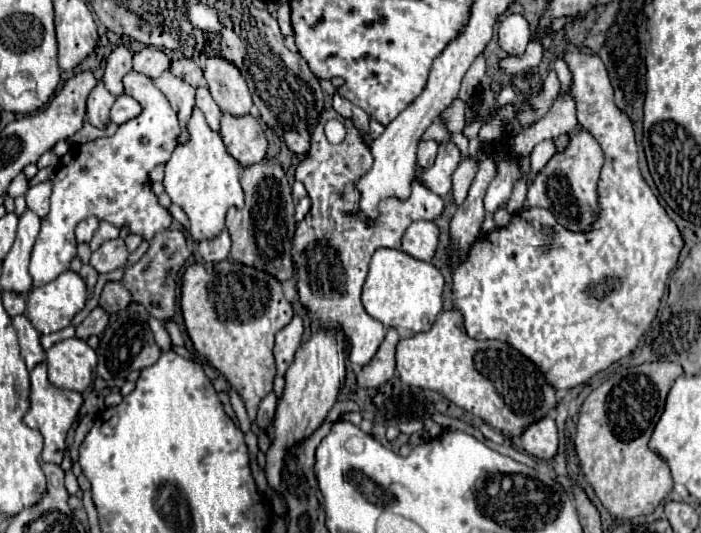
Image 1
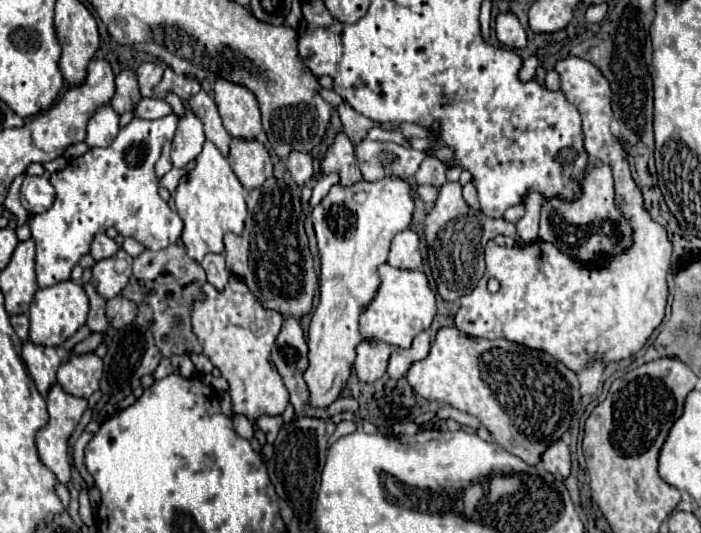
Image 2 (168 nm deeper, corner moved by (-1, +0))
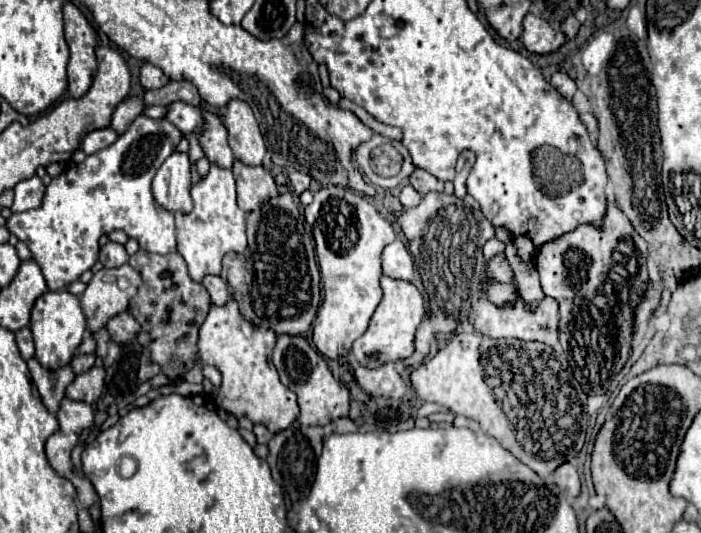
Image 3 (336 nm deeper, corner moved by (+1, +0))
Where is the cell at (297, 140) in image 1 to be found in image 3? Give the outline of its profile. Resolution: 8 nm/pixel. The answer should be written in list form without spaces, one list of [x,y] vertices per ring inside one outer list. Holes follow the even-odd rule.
[[[292,170],[292,172],[290,172],[290,182],[292,182],[292,186],[294,186],[294,192],[296,192],[296,194],[302,194],[302,192],[308,190],[308,186],[310,186],[310,176]]]

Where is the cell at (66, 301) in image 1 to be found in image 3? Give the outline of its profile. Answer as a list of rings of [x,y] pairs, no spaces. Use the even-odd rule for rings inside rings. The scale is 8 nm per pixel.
[[[56,290],[56,292],[46,292],[42,294],[36,304],[34,312],[30,318],[30,330],[34,334],[34,344],[36,344],[36,360],[48,368],[48,370],[58,370],[62,366],[68,366],[70,360],[74,358],[84,330],[86,330],[86,318],[80,308],[80,302],[74,294],[68,290]]]

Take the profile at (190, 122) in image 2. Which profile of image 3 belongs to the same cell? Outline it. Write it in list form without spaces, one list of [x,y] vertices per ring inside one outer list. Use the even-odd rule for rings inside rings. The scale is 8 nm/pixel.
[[[174,152],[156,172],[152,182],[152,194],[160,208],[166,208],[168,212],[190,212],[192,200],[190,200],[190,162],[188,154]]]

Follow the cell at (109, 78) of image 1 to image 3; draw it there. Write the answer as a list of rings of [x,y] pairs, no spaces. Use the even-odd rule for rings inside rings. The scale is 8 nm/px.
[[[126,98],[122,104],[118,104],[118,108],[112,114],[112,124],[110,124],[118,132],[118,136],[126,132],[126,128],[136,116],[142,114],[142,108],[144,108],[142,98]]]

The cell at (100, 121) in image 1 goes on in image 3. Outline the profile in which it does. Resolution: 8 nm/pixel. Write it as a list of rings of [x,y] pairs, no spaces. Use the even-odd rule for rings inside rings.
[[[112,128],[94,130],[94,132],[90,132],[90,134],[84,138],[82,150],[84,150],[86,154],[94,154],[94,152],[98,152],[98,150],[102,150],[102,148],[114,144],[116,138],[118,138],[118,134],[116,134]]]

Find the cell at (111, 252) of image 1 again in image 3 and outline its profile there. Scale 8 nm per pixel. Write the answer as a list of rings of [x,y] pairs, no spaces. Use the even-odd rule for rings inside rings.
[[[130,264],[112,270],[102,268],[94,274],[92,282],[86,286],[86,292],[80,300],[92,334],[104,328],[112,316],[128,310],[128,302],[138,290],[138,284],[142,284],[142,278]],[[118,278],[128,278],[130,286],[126,290],[118,288]]]

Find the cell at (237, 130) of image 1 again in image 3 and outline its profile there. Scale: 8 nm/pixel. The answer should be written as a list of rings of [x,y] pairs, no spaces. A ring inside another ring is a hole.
[[[236,160],[232,170],[234,170],[236,186],[238,186],[238,206],[246,214],[258,210],[266,200],[278,194],[274,178],[262,166],[254,168],[254,166],[246,166],[240,160]]]

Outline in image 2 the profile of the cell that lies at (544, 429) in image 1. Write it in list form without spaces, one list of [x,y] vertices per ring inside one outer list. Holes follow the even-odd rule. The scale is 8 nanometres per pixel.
[[[556,440],[552,442],[542,456],[542,464],[548,472],[552,472],[554,476],[568,476],[570,474],[570,450],[564,444],[564,440]]]

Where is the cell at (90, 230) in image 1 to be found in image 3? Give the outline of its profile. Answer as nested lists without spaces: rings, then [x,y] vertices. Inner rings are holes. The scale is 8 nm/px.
[[[108,242],[108,244],[100,250],[100,262],[102,262],[106,268],[118,268],[118,266],[122,266],[122,264],[128,262],[128,252],[124,250],[122,244]]]

